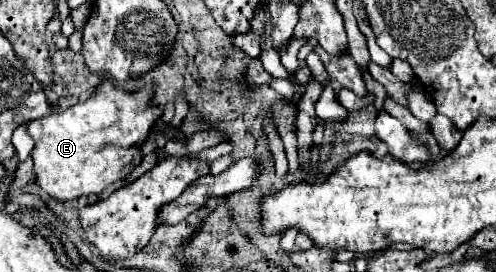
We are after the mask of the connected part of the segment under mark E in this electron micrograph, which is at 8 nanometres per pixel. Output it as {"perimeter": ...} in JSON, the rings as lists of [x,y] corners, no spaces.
{"perimeter":[[[103,78],[91,98],[87,98],[85,102],[27,124],[27,132],[35,140],[31,158],[35,162],[37,184],[57,200],[75,200],[79,196],[101,194],[111,184],[125,180],[143,160],[141,146],[145,144],[151,128],[161,116],[163,110],[153,104],[153,84],[141,88],[139,92],[125,92],[123,88],[119,90],[111,80]]]}

